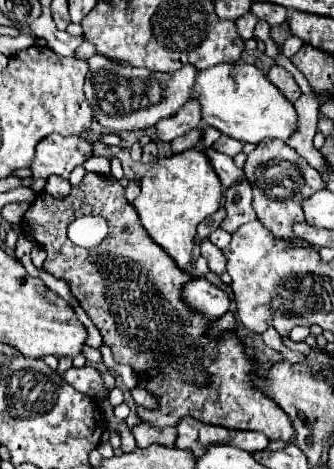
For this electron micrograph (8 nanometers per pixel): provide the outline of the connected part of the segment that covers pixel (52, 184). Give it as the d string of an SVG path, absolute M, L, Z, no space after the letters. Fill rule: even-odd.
M50 176L48 182L46 182L46 186L44 186L44 192L48 192L54 198L64 198L64 196L68 196L70 188L72 188L70 182L64 180L62 176Z

